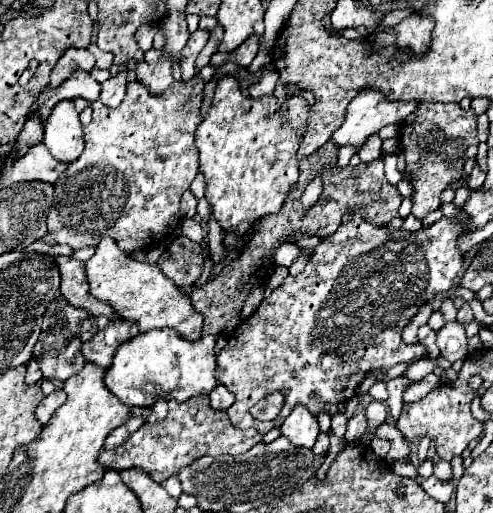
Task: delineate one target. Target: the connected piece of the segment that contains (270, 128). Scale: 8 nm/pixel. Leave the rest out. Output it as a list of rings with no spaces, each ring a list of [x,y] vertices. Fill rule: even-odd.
[[[230,74],[218,82],[212,106],[196,130],[196,148],[206,178],[206,200],[224,230],[244,234],[256,220],[282,208],[300,176],[296,152],[308,118],[310,106],[302,96],[288,96],[284,102],[274,94],[252,98],[244,96]]]

